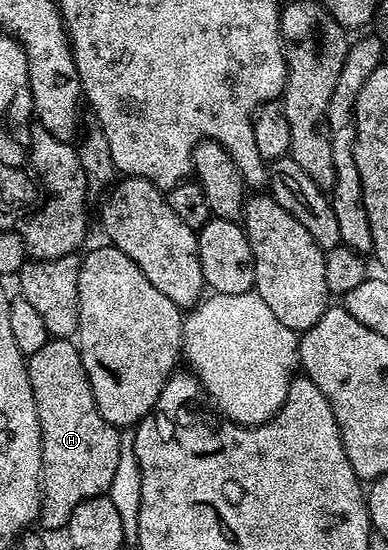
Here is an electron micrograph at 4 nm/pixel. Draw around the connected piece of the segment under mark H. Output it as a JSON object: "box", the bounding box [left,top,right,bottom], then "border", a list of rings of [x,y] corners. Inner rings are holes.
{"box":[26,339,121,530],"border":[[[48,339],[41,351],[26,358],[26,363],[43,444],[38,524],[44,525],[44,530],[62,530],[77,503],[110,494],[117,459],[121,459],[121,433],[116,426],[101,419],[74,340]]]}

